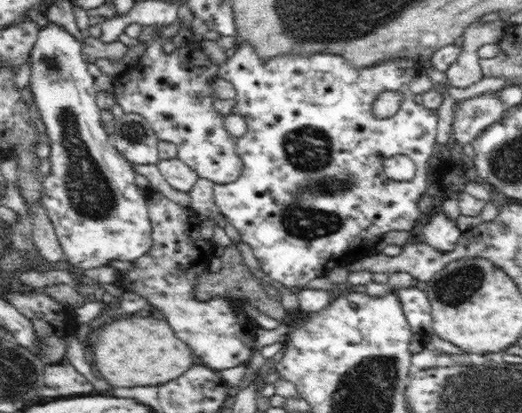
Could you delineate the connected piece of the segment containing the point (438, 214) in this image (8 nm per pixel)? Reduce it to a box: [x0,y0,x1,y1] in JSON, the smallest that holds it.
[423,210,462,253]

